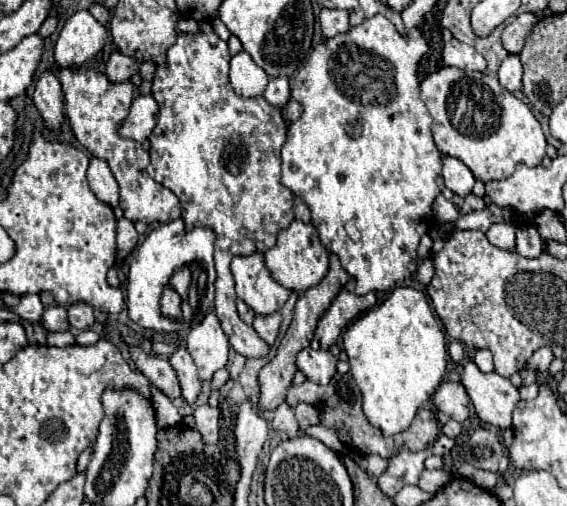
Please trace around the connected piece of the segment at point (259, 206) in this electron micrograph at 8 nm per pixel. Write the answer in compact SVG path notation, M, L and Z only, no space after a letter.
M199 21L197 33L181 33L167 51L167 61L157 67L153 77L153 97L159 103L159 121L151 141L151 175L157 183L171 189L181 201L181 215L187 227L207 223L217 235L215 241L215 311L229 337L231 347L243 357L267 357L269 345L245 325L235 309L235 281L229 263L235 255L263 253L275 245L277 233L287 229L295 219L293 193L281 183L281 147L287 141L287 125L279 107L267 103L265 97L245 99L237 95L229 83L229 49L213 31L209 21Z

